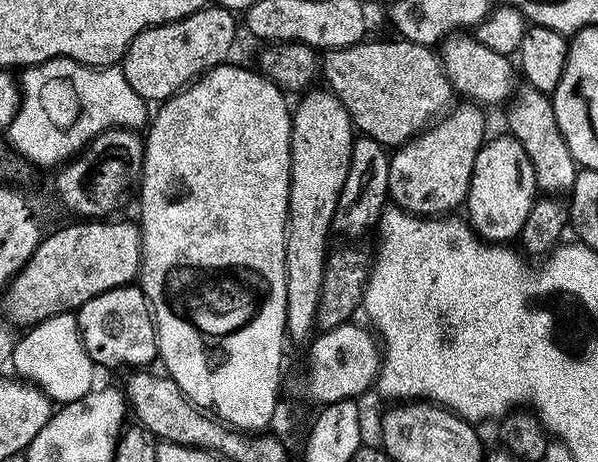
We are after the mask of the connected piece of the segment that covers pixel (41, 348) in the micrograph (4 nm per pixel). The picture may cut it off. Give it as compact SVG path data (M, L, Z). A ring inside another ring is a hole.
M74 312L51 316L26 333L28 334L24 338L20 338L17 347L18 356L23 357L23 361L17 365L16 374L20 378L36 385L51 401L59 405L77 402L93 391L97 366L82 345Z

